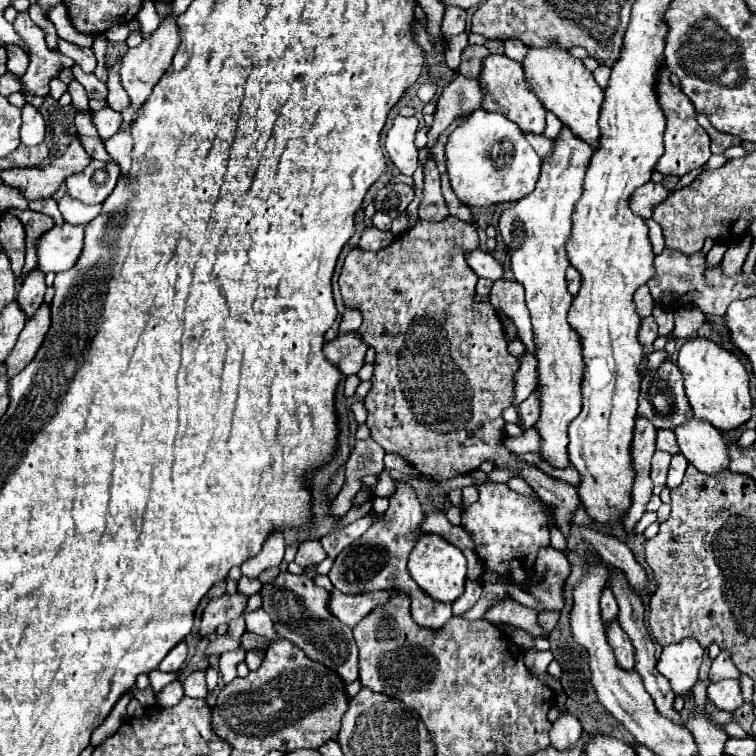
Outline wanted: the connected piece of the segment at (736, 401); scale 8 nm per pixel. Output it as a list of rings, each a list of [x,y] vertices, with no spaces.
[[[689,338],[679,350],[677,366],[685,378],[685,394],[695,418],[709,422],[719,432],[737,430],[751,418],[751,394],[749,374],[739,358],[719,344],[705,338]]]

